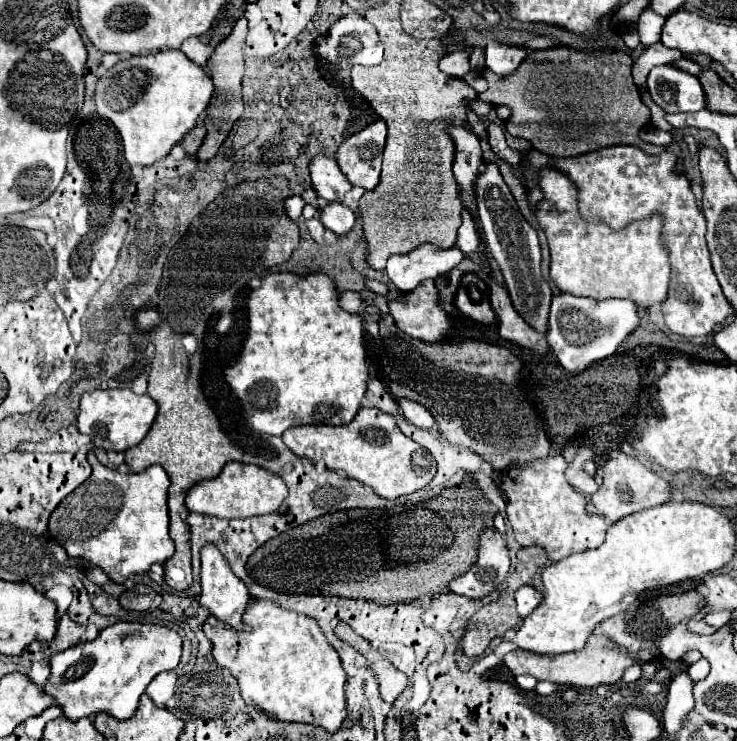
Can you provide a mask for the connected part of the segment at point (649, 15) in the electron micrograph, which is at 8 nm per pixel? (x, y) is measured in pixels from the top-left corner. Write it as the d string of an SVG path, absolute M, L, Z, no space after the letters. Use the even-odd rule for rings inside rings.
M645 9L645 11L641 13L639 21L637 21L637 33L639 33L641 45L649 47L649 45L657 43L657 41L659 41L659 37L661 37L663 23L665 23L665 19L663 19L659 13L655 15L655 11Z

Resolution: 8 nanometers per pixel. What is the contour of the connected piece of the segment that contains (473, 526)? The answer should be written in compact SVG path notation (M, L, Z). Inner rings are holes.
M465 473L461 483L443 477L443 481L431 481L421 491L397 497L387 509L337 511L289 529L261 545L249 557L247 571L255 583L283 593L331 593L359 597L379 605L403 603L441 593L441 587L447 587L453 577L469 569L477 561L479 535L485 527L491 527L495 515L497 507L485 497L471 475Z

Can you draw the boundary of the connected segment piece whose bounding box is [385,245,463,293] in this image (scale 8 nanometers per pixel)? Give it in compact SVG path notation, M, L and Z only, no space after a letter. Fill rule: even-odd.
M423 245L407 255L393 255L387 261L387 275L395 283L401 293L413 291L421 281L435 279L439 275L449 273L459 261L463 253L457 247L451 249L435 249L431 245Z

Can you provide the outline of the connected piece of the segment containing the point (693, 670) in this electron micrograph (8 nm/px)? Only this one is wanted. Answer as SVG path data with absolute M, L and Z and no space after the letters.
M701 659L701 661L693 663L693 665L689 665L687 673L693 677L693 681L701 681L701 679L705 679L707 673L709 673L709 663L707 663L705 659Z

